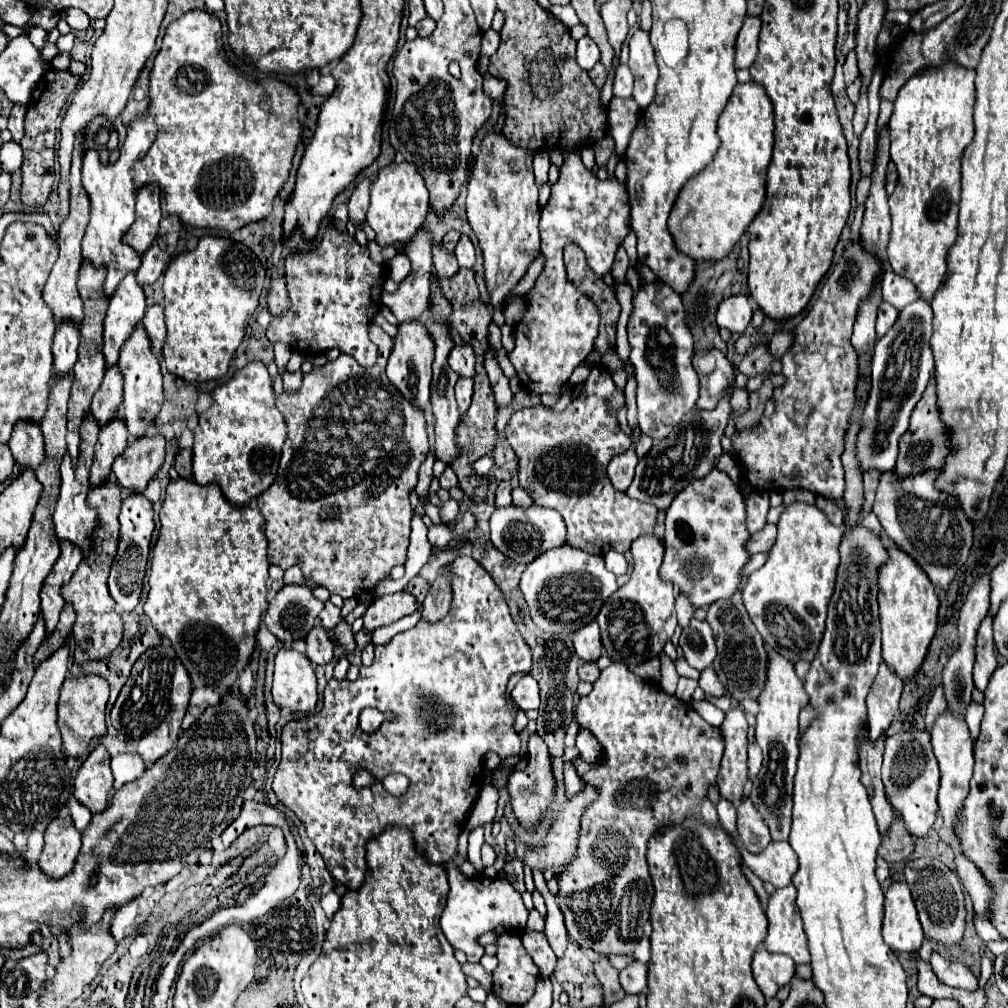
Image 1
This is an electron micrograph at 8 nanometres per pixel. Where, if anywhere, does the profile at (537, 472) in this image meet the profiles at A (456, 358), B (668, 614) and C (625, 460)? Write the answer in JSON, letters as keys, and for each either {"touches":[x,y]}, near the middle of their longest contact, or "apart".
{"A":"apart","B":{"touches":[638,537]},"C":{"touches":[608,475]}}

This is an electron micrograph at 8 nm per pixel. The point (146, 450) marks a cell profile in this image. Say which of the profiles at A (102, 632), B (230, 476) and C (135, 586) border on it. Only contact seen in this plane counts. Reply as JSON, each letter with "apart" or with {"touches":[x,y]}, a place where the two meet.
{"A":{"touches":[117,483]},"B":"apart","C":{"touches":[133,491]}}

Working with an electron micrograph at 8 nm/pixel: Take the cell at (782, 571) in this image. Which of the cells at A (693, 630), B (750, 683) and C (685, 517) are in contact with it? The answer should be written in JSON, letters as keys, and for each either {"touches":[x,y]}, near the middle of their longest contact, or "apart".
{"A":"apart","B":{"touches":[752,621]},"C":{"touches":[743,585]}}

